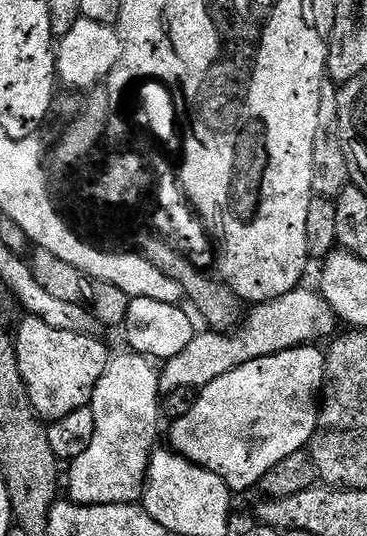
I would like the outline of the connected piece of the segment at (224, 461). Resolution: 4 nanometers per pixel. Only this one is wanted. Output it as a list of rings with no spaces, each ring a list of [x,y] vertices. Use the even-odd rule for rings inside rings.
[[[316,344],[295,346],[218,376],[197,393],[194,408],[171,423],[171,449],[214,472],[233,492],[253,489],[278,460],[305,449],[316,435],[326,357],[320,348]]]

